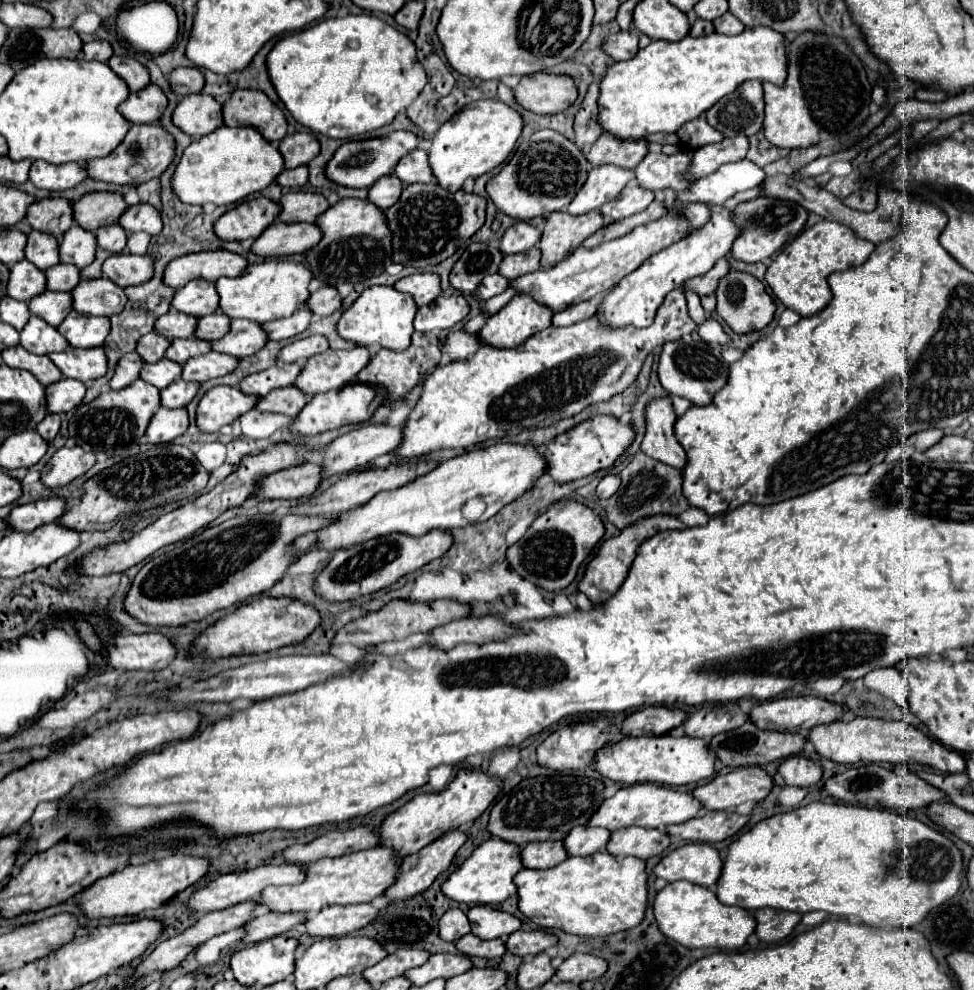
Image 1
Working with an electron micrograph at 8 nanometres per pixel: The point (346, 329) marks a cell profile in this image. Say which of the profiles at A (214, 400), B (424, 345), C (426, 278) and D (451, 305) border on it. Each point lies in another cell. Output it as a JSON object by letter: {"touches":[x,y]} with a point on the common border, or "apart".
{"A":"apart","B":{"touches":[403,349]},"C":{"touches":[407,294]},"D":{"touches":[414,318]}}

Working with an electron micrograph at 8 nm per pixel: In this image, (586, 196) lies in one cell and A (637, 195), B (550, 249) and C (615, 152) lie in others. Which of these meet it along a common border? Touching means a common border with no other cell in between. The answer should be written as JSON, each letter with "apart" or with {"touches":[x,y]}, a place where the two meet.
{"A":{"touches":[616,196]},"B":{"touches":[581,214]},"C":{"touches":[612,165]}}

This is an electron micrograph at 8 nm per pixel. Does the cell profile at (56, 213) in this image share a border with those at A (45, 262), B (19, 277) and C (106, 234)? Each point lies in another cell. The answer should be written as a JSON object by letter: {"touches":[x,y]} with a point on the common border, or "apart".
{"A":{"touches":[47,234]},"B":"apart","C":"apart"}

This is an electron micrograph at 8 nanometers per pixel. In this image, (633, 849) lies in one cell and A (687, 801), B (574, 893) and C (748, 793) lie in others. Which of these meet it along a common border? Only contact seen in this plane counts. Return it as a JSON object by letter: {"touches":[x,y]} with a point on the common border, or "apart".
{"A":{"touches":[641,826]},"B":{"touches":[625,855]},"C":"apart"}

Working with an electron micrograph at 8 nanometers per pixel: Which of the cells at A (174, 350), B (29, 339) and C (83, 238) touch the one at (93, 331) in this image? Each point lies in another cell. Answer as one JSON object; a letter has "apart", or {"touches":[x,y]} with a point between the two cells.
{"A":"apart","B":{"touches":[63,336]},"C":"apart"}

